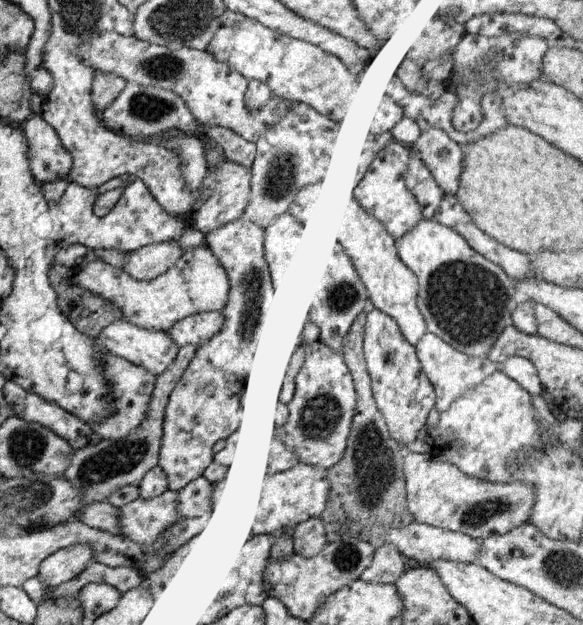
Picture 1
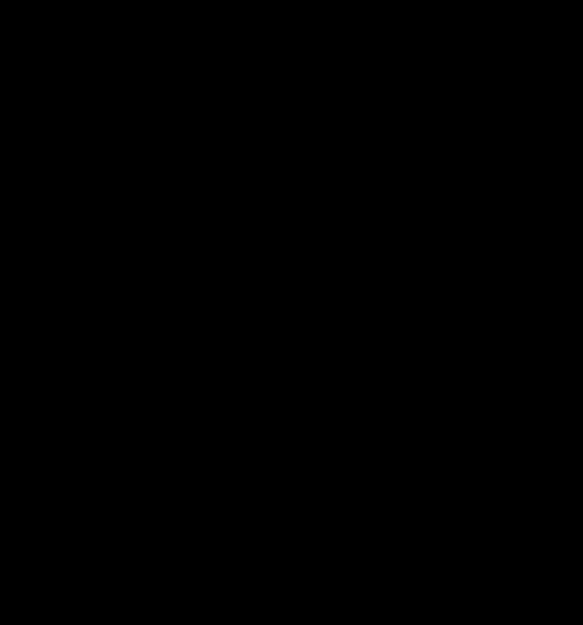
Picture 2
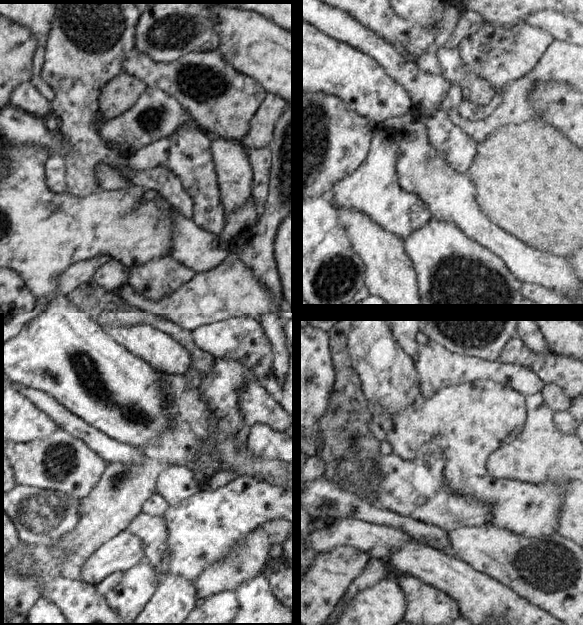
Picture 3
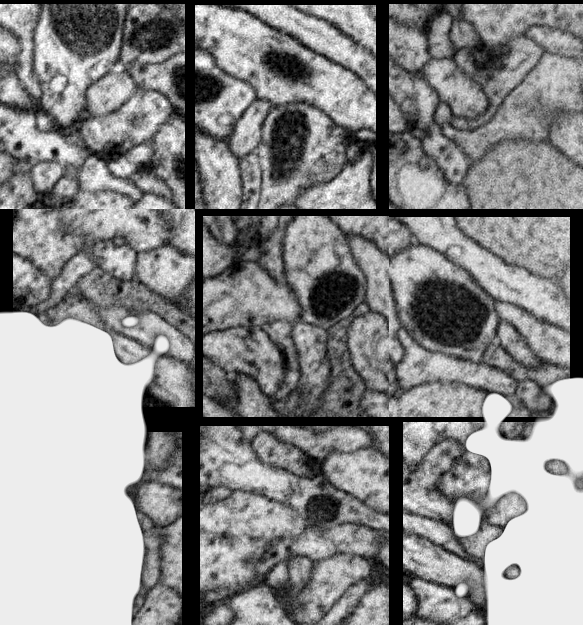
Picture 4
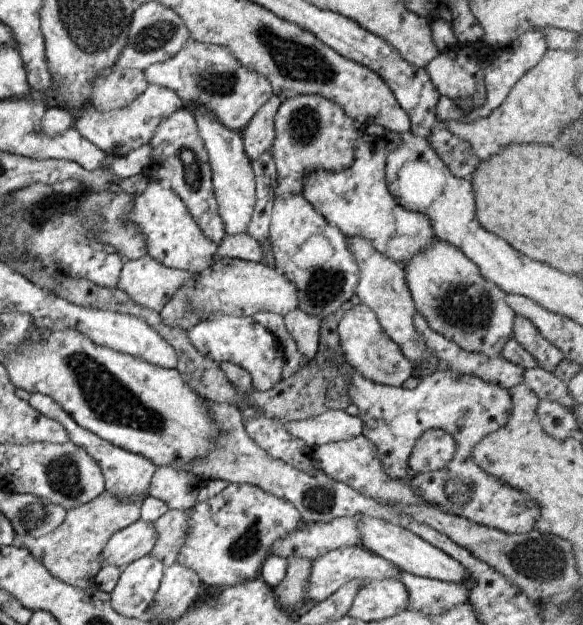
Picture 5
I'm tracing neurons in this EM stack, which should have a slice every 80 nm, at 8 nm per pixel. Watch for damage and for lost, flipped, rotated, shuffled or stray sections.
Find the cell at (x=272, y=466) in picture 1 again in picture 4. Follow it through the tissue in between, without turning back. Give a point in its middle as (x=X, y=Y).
(x=280, y=454)

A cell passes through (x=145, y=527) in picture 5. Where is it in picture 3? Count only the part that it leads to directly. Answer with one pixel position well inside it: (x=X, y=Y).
(x=124, y=551)

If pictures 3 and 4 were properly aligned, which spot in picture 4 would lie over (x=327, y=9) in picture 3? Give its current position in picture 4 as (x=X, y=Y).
(x=302, y=23)

